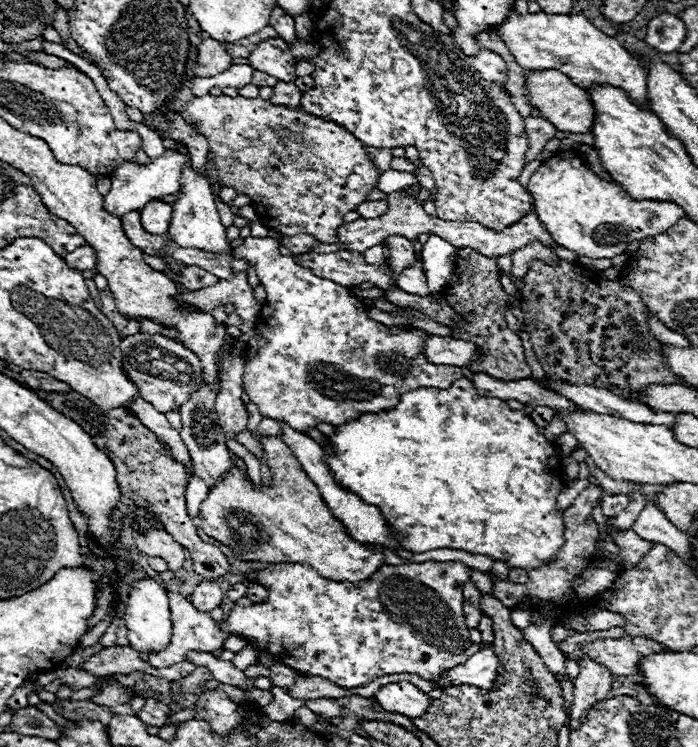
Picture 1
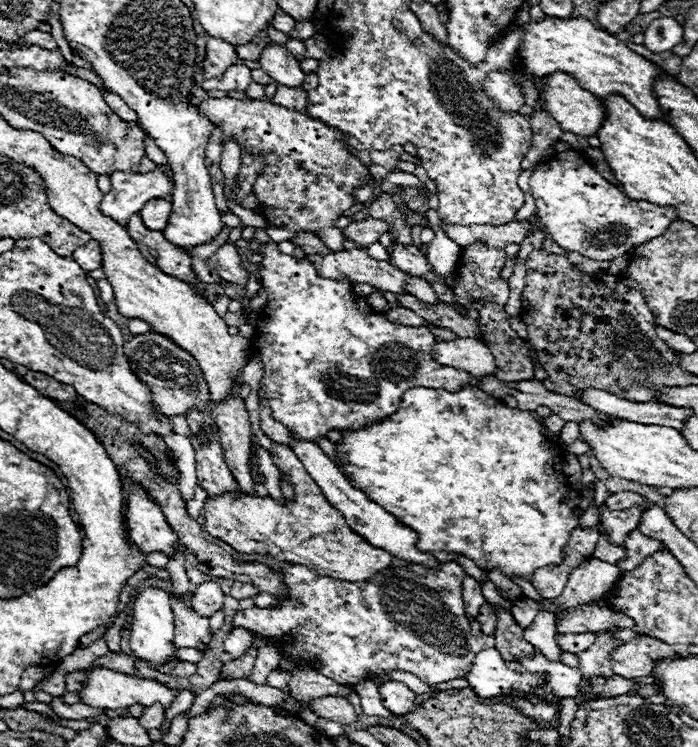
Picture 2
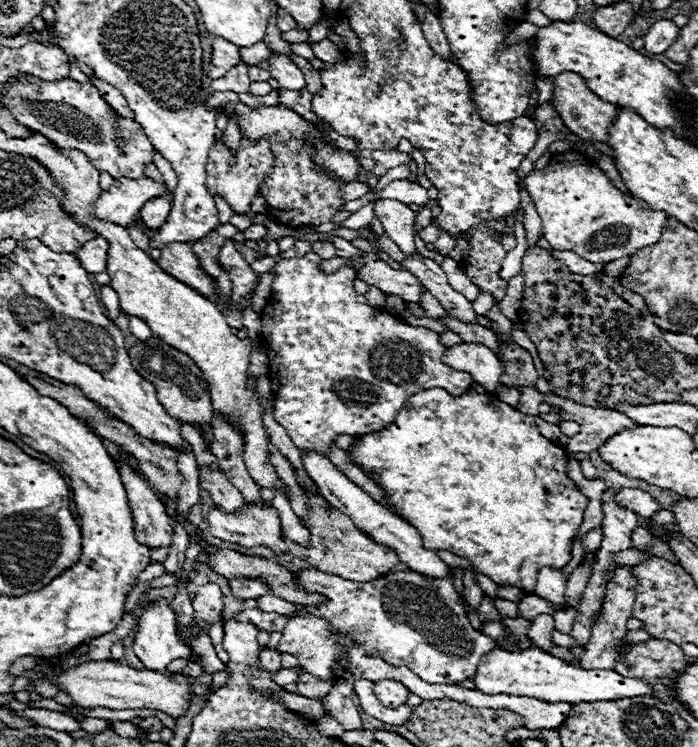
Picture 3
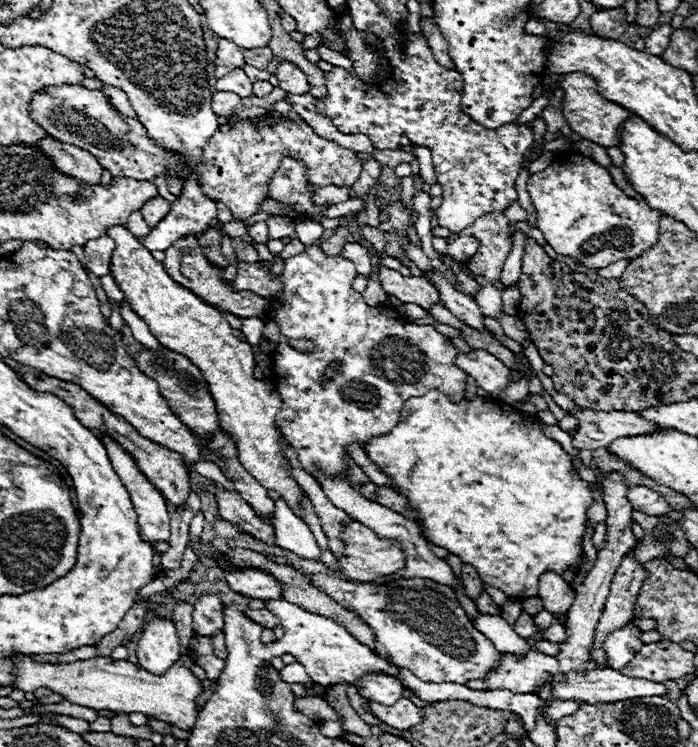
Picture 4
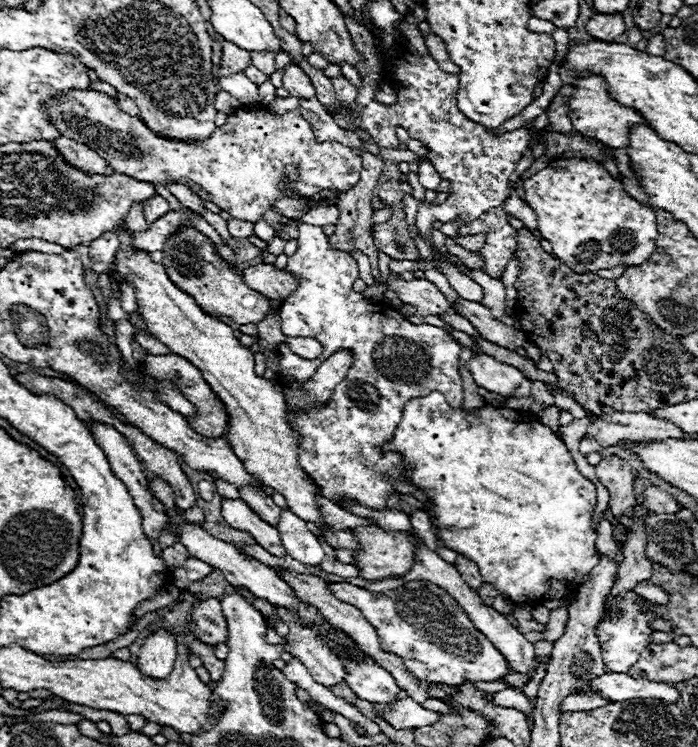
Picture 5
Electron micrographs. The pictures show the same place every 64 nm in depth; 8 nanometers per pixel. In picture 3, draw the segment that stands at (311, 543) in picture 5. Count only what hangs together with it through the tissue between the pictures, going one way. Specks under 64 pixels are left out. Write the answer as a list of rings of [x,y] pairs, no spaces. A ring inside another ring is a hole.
[[[274,490],[274,500],[272,506],[278,510],[280,522],[282,522],[282,536],[288,542],[300,544],[300,546],[310,546],[310,530],[300,522],[300,518],[292,512],[290,502],[284,498],[284,494],[280,494],[278,490]]]

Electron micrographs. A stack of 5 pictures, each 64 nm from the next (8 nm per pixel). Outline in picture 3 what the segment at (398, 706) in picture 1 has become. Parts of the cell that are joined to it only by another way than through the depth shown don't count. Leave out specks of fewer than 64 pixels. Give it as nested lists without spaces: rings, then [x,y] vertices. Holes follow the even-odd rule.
[[[378,680],[378,682],[374,682],[374,694],[384,706],[398,708],[400,704],[406,702],[410,692],[398,680]]]

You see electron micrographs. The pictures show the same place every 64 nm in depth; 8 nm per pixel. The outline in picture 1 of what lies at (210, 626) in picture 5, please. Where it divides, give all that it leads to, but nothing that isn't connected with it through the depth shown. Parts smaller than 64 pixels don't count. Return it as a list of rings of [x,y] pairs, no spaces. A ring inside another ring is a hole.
[[[200,582],[194,592],[190,594],[190,602],[192,606],[198,608],[198,612],[212,612],[214,608],[218,608],[222,604],[222,590],[216,582]]]

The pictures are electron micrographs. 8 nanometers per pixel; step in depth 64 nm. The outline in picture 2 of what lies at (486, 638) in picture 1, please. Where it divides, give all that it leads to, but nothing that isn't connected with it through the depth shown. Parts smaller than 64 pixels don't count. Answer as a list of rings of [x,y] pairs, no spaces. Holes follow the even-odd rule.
[[[488,602],[482,604],[480,608],[480,616],[478,616],[478,622],[482,624],[482,634],[486,636],[492,636],[494,634],[494,628],[496,628],[496,612],[492,610],[492,606]]]

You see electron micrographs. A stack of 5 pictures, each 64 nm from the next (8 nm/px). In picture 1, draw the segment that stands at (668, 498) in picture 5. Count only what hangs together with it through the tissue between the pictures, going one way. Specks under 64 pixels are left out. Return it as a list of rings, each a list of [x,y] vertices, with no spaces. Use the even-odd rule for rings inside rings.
[[[618,494],[618,496],[604,496],[602,498],[602,512],[604,516],[612,518],[616,516],[620,510],[624,510],[630,502],[630,496],[628,494]]]

